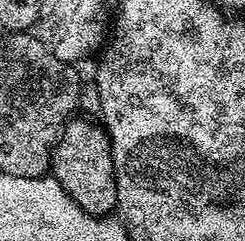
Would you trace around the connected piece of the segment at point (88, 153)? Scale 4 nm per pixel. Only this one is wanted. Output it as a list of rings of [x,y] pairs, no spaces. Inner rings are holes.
[[[72,119],[67,122],[62,138],[57,146],[58,152],[72,157],[75,161],[83,161],[76,169],[54,170],[53,176],[59,186],[69,194],[86,212],[105,217],[114,214],[117,209],[117,187],[115,186],[115,168],[111,154],[111,138],[98,124],[90,125],[87,121]]]

